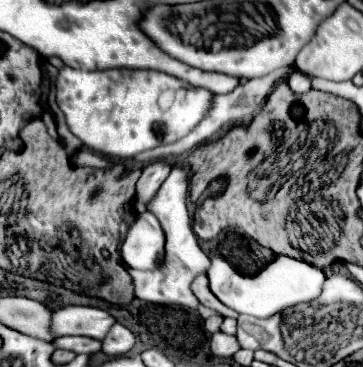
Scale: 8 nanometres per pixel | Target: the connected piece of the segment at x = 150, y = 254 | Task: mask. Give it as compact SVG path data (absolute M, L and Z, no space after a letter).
M144 212L130 226L122 244L122 258L128 268L152 270L164 260L164 230L152 212Z

